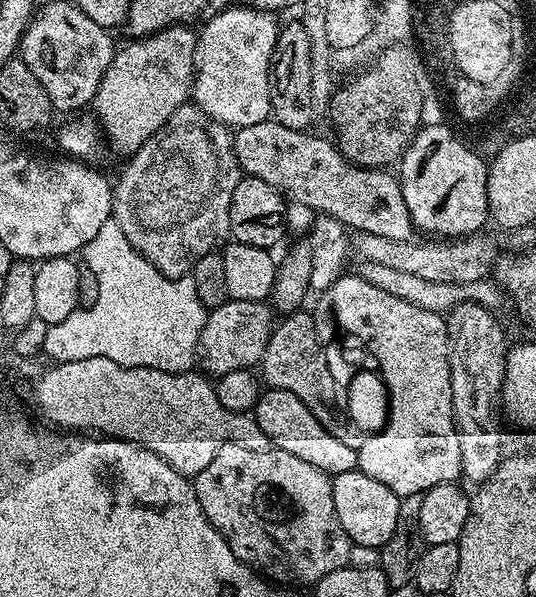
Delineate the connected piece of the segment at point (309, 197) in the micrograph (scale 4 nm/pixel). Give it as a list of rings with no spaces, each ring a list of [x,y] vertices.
[[[268,120],[261,124],[249,124],[234,131],[235,140],[231,144],[240,171],[248,178],[265,180],[284,199],[296,202],[296,207],[318,212],[328,218],[341,220],[347,228],[359,234],[385,236],[389,240],[412,241],[416,237],[415,221],[411,219],[401,184],[394,173],[383,168],[362,168],[347,161],[339,153],[339,147],[330,137],[318,138],[307,130],[285,128],[285,124]]]

